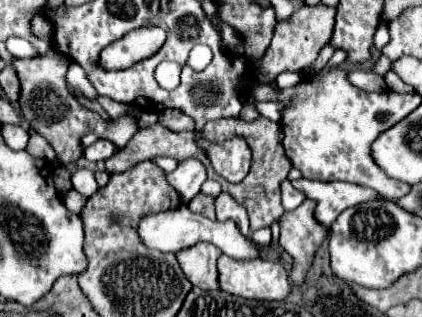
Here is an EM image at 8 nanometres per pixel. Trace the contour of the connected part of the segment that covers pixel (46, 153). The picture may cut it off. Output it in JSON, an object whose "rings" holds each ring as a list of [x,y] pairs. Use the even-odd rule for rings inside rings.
{"rings":[[[31,131],[31,139],[29,139],[29,147],[27,151],[33,155],[33,157],[43,157],[45,161],[53,161],[55,159],[55,151],[51,149],[51,145],[47,141],[43,141],[35,131]]]}

